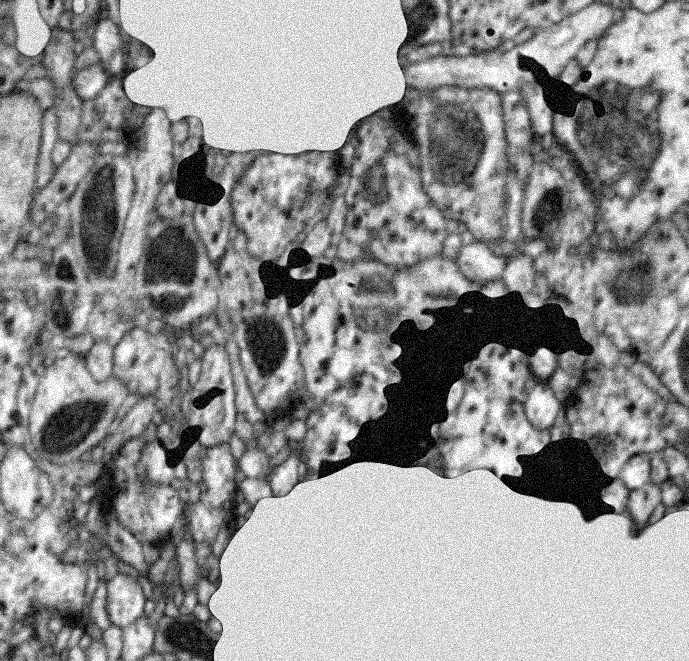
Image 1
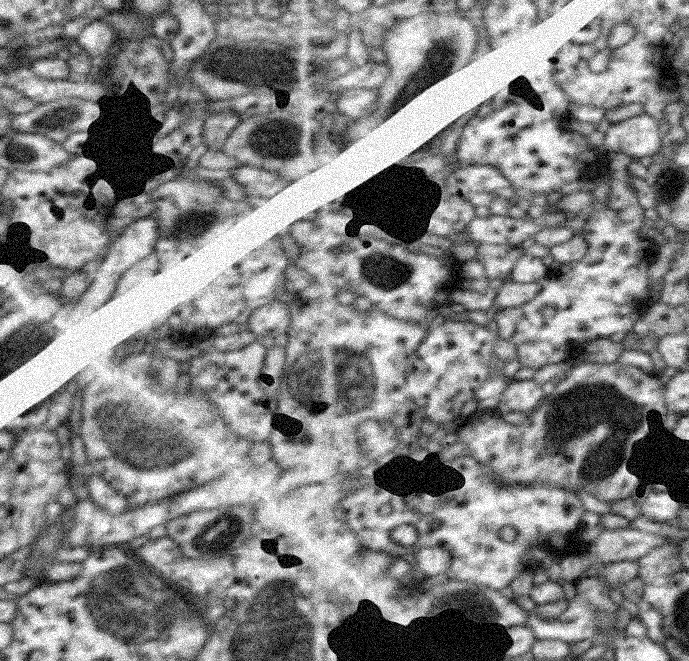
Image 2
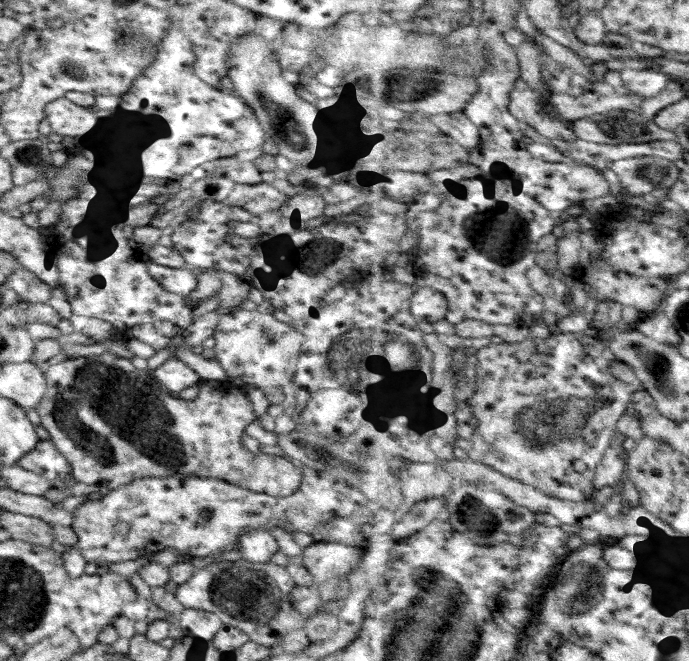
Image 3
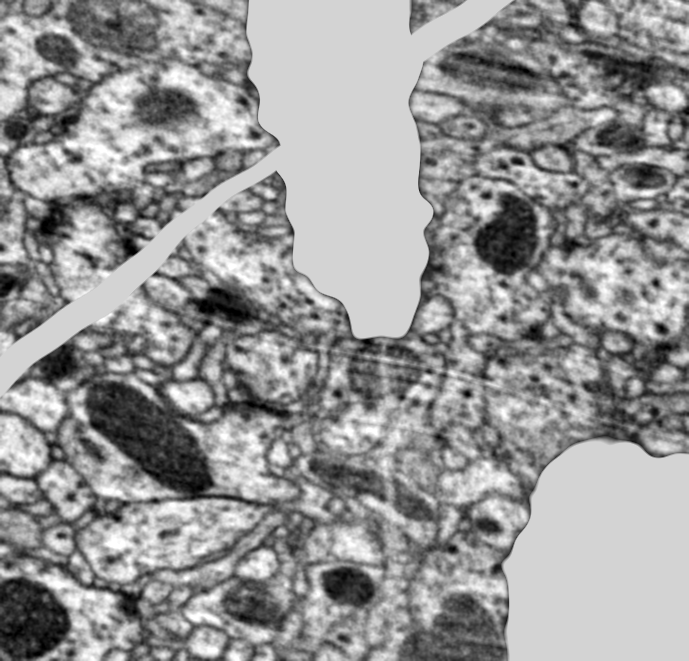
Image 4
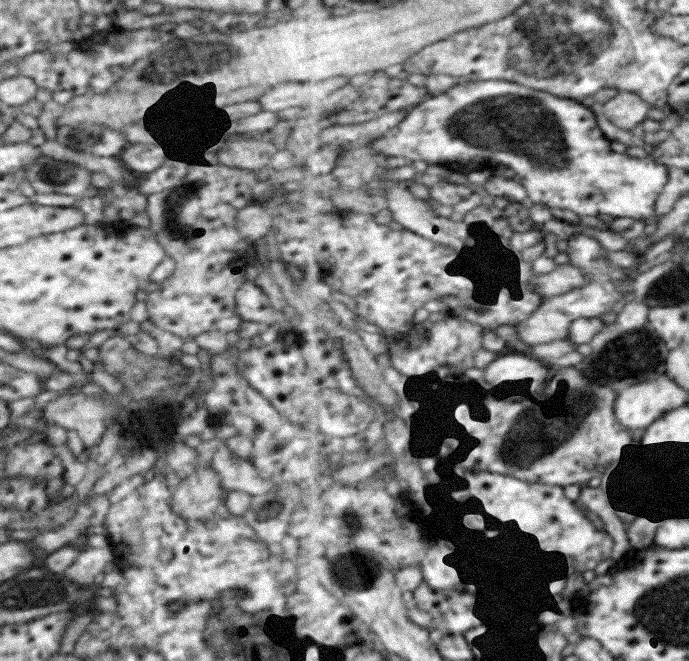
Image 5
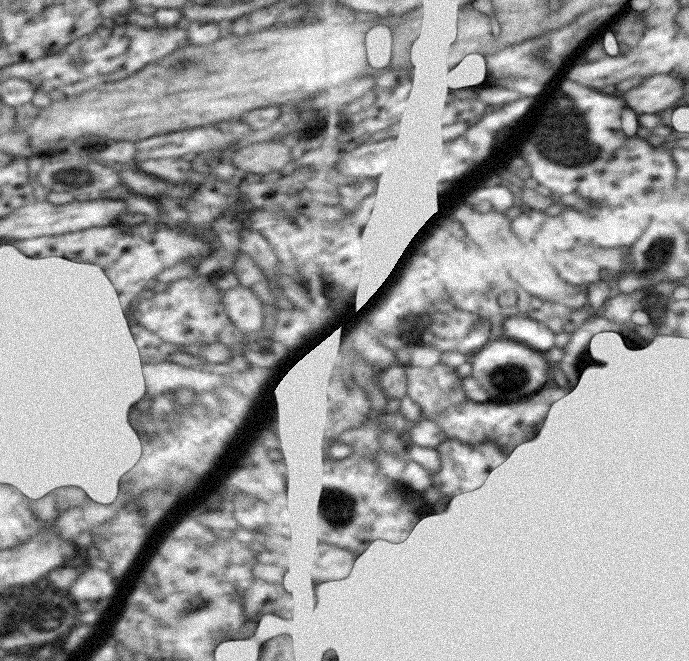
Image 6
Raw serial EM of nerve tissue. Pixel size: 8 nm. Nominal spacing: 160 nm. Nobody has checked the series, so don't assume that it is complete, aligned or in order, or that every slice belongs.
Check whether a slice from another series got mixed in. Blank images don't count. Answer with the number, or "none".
none

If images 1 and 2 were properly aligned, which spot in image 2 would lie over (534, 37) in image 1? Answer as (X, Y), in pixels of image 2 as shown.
(46, 516)

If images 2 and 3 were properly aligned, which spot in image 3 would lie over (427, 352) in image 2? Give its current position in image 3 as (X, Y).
(277, 332)

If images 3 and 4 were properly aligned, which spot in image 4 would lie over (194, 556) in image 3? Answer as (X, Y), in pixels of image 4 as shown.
(203, 567)

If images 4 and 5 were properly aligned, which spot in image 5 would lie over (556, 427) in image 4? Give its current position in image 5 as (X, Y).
(144, 412)

